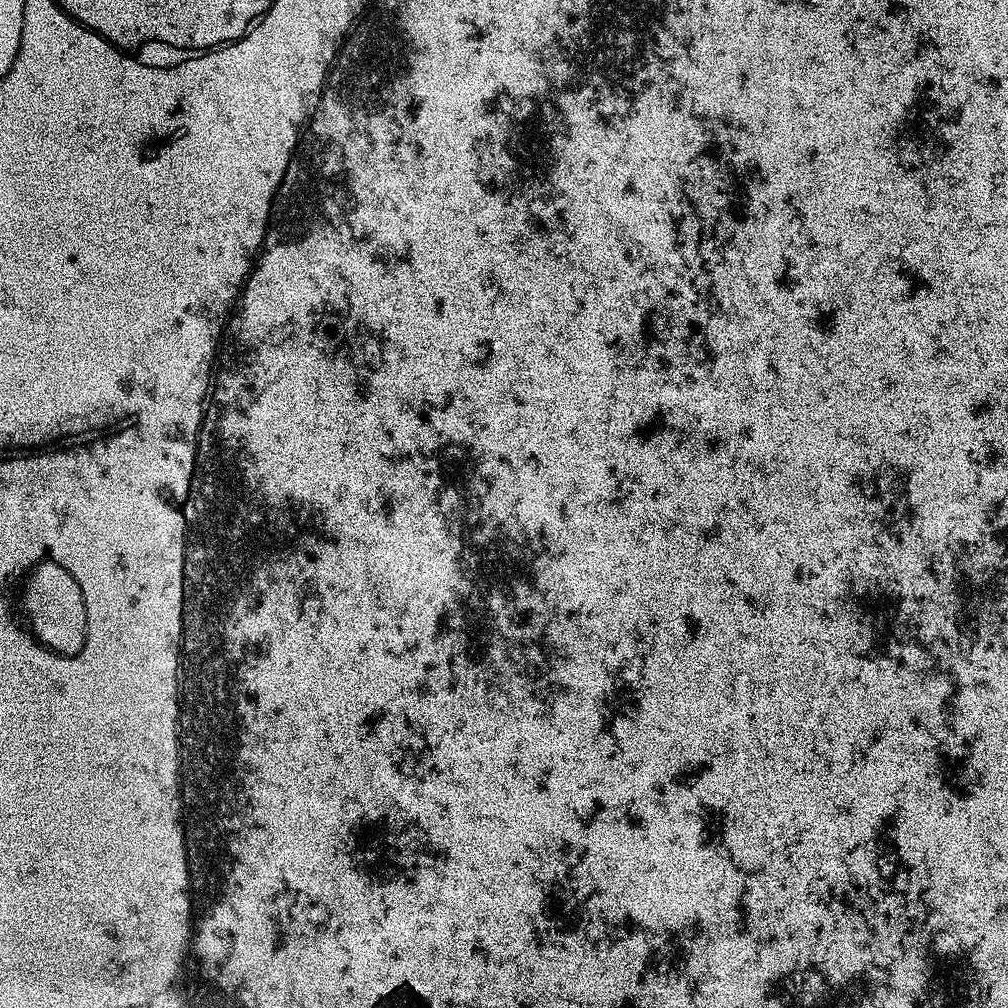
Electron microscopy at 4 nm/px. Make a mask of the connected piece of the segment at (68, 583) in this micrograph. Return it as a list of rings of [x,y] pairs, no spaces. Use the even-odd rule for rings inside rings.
[[[47,563],[32,569],[23,581],[23,588],[24,612],[28,615],[26,624],[37,641],[59,656],[80,656],[88,647],[88,603],[86,598],[82,598],[82,586],[78,586],[78,582],[74,582],[74,578],[70,578],[70,574],[62,570],[62,566]]]

